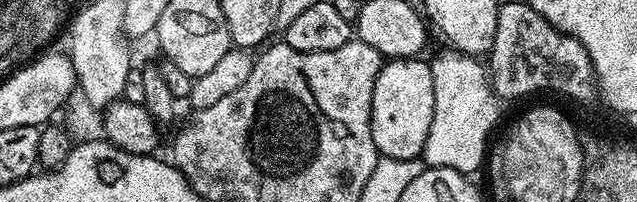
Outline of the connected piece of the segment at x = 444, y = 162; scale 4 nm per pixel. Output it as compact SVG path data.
M453 48L446 50L445 54L438 55L430 62L434 76L434 120L430 120L430 136L426 136L422 158L429 167L454 168L458 173L468 176L471 170L478 169L484 162L488 137L500 122L502 102L493 92L489 71L479 57L462 54Z

